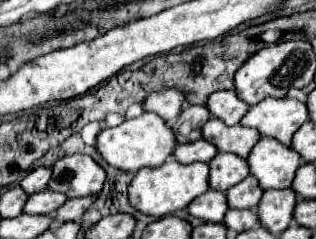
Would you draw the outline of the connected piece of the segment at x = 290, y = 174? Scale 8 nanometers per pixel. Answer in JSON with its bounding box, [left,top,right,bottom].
[248,137,300,189]

